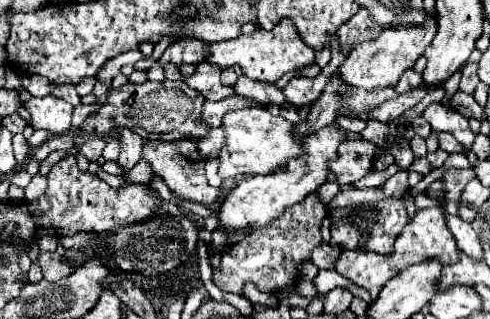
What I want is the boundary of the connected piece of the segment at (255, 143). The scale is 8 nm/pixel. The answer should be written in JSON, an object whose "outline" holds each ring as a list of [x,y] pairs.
{"outline":[[[244,108],[226,112],[222,118],[224,146],[218,150],[218,176],[222,180],[244,174],[270,174],[288,162],[288,158],[300,156],[302,140],[292,134],[294,124],[282,116],[272,116],[266,108]]]}

